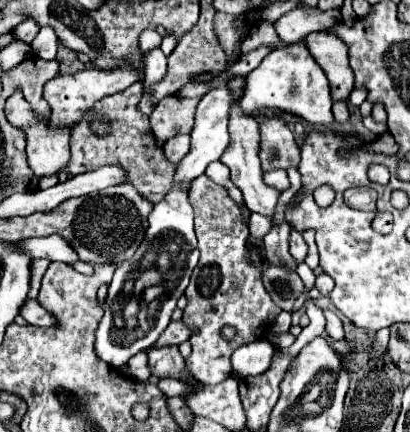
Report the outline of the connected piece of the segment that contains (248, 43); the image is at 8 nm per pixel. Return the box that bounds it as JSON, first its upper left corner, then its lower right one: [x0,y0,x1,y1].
[241,21,289,55]

